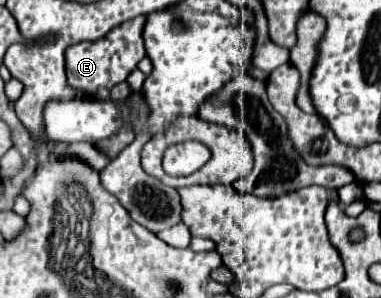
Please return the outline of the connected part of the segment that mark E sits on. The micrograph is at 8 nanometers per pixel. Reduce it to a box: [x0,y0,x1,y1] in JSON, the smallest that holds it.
[66,16,146,100]

